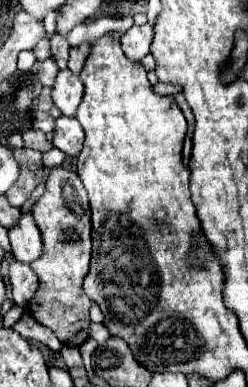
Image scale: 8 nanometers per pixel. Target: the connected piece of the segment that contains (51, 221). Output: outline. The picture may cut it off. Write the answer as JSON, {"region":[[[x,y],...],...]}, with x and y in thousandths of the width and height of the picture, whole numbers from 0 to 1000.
{"region":[[[262,432],[206,437],[206,452],[190,457],[190,473],[181,473],[181,499],[133,530],[125,550],[141,561],[157,597],[165,597],[173,654],[141,674],[125,674],[125,695],[157,716],[157,747],[141,757],[141,767],[125,778],[109,778],[117,809],[149,835],[198,845],[254,891],[319,897],[359,876],[359,835],[367,835],[359,798],[375,788],[375,778],[327,747],[335,721],[359,705],[359,674],[367,674],[367,540],[359,540],[359,514],[335,488],[335,473],[319,468],[319,452]]]}

